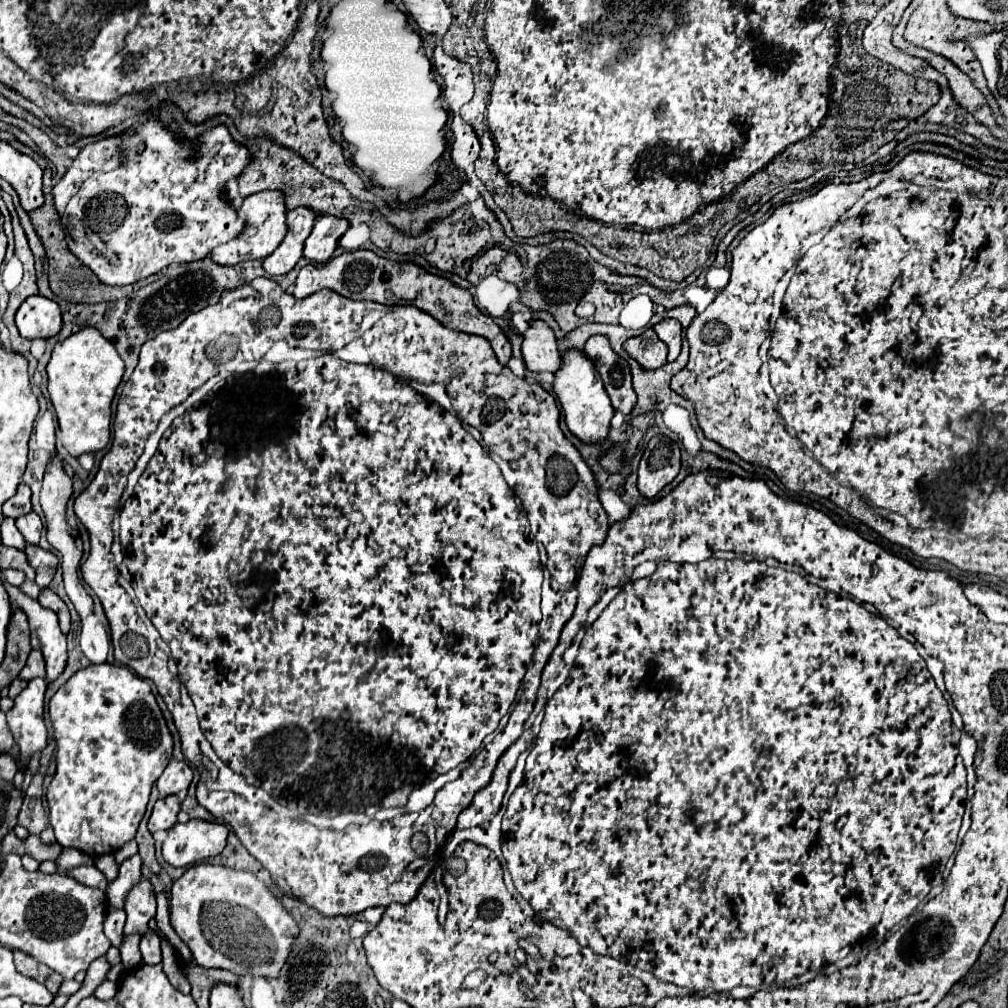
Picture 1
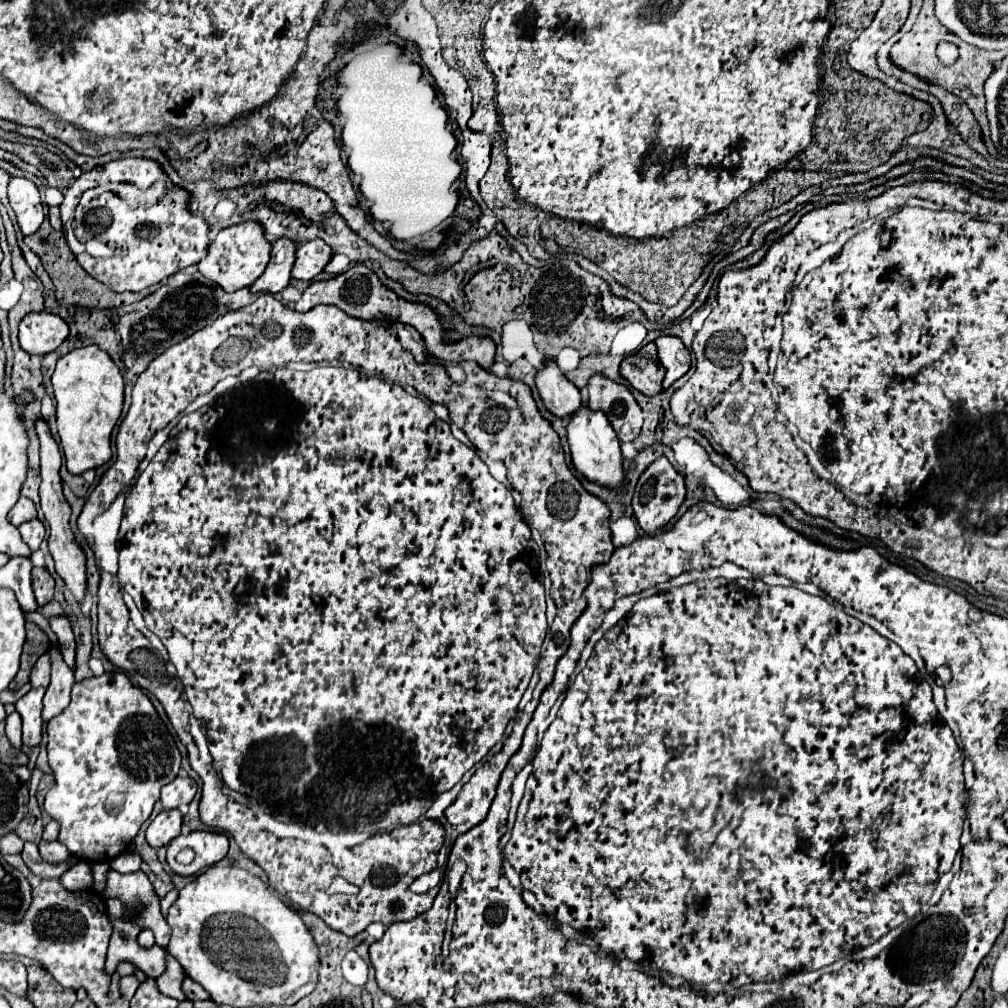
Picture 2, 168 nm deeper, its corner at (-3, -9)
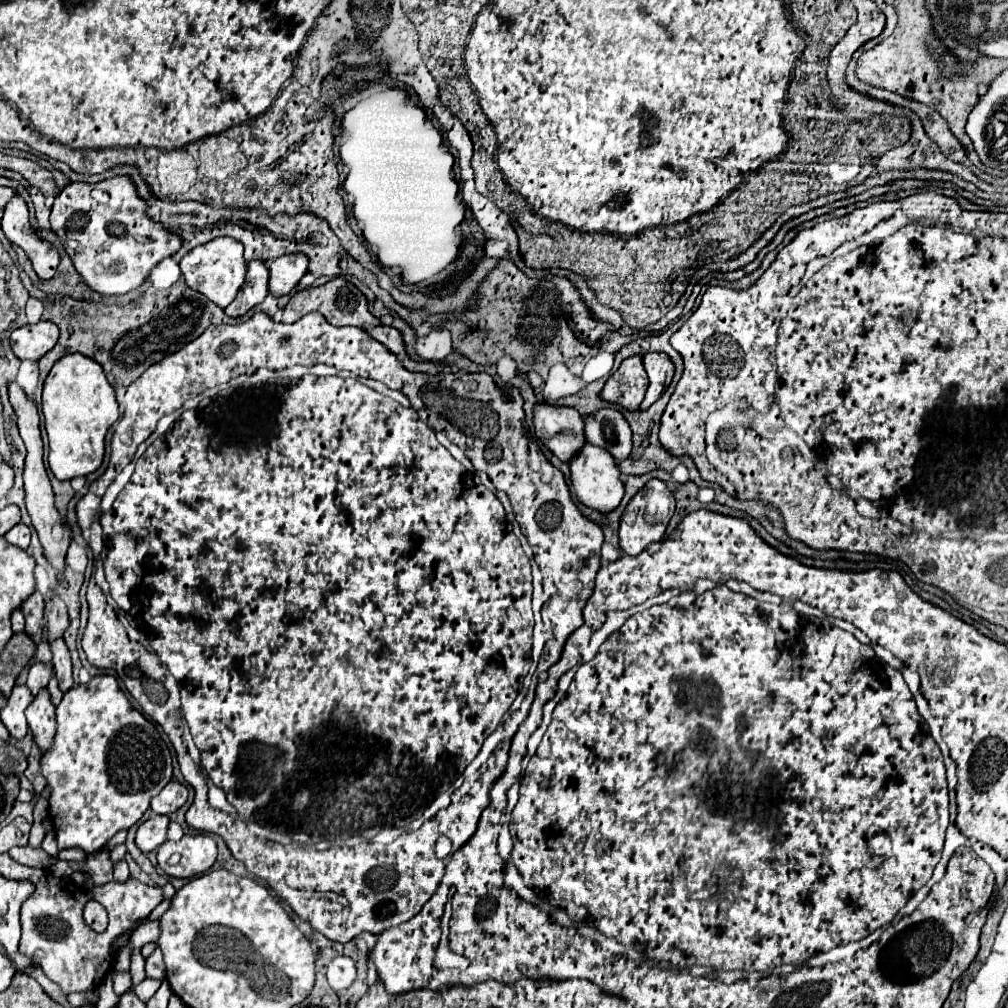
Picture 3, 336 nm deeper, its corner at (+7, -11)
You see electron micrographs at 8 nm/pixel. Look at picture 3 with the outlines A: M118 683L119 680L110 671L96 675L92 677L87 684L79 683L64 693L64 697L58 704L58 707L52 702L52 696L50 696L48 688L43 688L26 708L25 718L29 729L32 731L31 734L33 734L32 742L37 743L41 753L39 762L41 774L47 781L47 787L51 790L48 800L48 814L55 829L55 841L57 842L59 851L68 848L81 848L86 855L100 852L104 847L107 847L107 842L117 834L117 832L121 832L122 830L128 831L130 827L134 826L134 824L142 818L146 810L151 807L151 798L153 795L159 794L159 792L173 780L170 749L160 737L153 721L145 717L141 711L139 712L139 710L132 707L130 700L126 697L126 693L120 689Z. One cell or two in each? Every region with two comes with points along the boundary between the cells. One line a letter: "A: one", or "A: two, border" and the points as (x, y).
A: two, border (57, 707), (54, 713), (56, 724), (52, 743), (41, 753)

